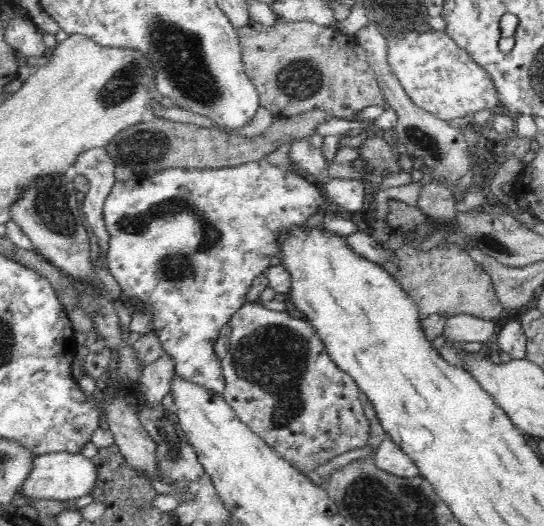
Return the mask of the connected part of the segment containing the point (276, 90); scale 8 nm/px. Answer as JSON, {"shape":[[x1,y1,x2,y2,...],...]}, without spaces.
{"shape":[[277,20,274,26,263,26,251,22,249,26,237,31,242,49,245,74,254,83,262,107,270,110,274,116,287,118,308,110,323,110,327,118,358,120,360,112,368,106,382,106,384,92,370,67,364,47,358,43,355,35,342,34,332,26,321,26,312,20,284,22]]}

